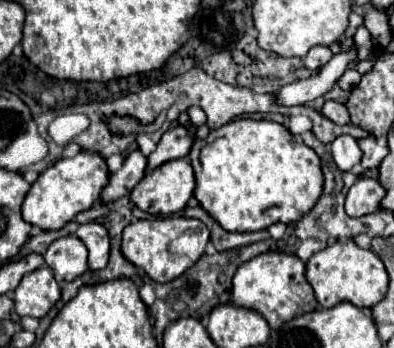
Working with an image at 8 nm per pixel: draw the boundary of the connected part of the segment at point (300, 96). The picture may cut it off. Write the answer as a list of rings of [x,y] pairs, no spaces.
[[[352,48],[350,52],[340,52],[340,54],[332,56],[332,60],[316,76],[292,82],[292,84],[280,88],[278,92],[274,92],[276,104],[298,106],[298,104],[316,100],[318,96],[326,94],[332,88],[332,84],[344,74],[344,70],[348,68],[348,64],[354,58],[356,58],[356,48]]]

